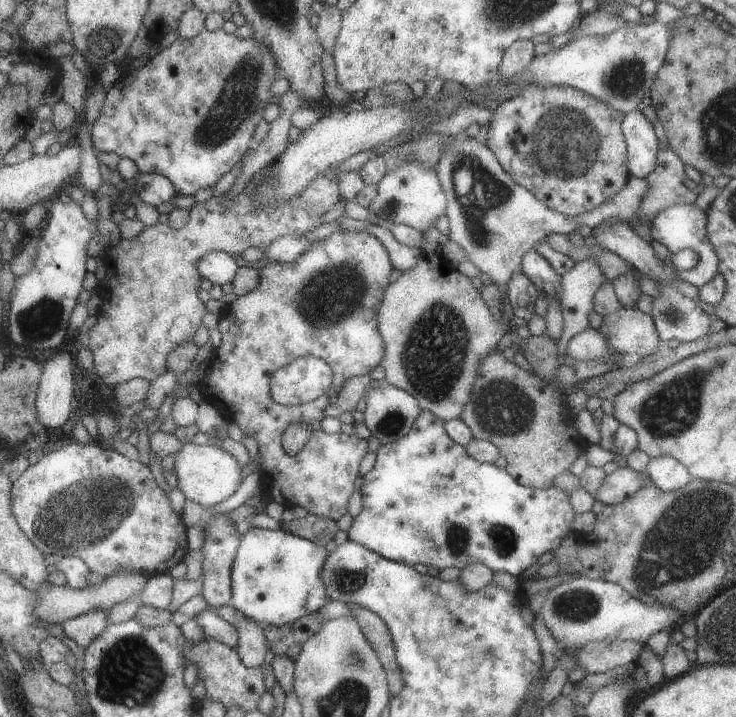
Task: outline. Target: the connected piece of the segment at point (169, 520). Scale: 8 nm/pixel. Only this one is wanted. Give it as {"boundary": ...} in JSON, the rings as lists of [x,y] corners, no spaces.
{"boundary":[[[74,441],[68,446],[46,452],[38,462],[31,462],[30,466],[28,466],[16,482],[13,482],[10,496],[12,496],[10,510],[12,510],[12,514],[14,514],[16,522],[18,522],[18,528],[22,530],[26,538],[28,538],[36,548],[39,548],[45,555],[52,554],[56,557],[70,555],[80,557],[80,560],[84,561],[84,564],[86,564],[92,575],[98,575],[100,578],[106,577],[108,574],[120,570],[120,568],[122,568],[122,570],[140,570],[150,575],[166,573],[170,568],[176,566],[176,564],[183,562],[188,551],[186,538],[187,528],[182,520],[181,514],[174,512],[168,496],[160,489],[156,480],[154,480],[150,468],[138,462],[138,459],[128,460],[128,458],[118,453],[114,448],[109,449],[106,446],[102,446],[99,442],[90,441],[86,444]]]}

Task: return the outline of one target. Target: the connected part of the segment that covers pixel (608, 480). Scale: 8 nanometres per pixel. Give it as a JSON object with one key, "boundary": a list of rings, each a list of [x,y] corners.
{"boundary":[[[629,466],[620,467],[612,474],[606,475],[600,488],[596,490],[594,498],[604,505],[613,505],[642,490],[645,487],[644,484],[648,484],[648,478],[644,476],[644,472],[632,470]]]}

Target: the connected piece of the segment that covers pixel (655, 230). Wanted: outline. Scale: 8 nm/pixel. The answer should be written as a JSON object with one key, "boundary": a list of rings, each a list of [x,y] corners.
{"boundary":[[[694,203],[672,204],[672,206],[664,208],[662,212],[658,212],[658,216],[654,216],[650,227],[650,236],[658,240],[660,244],[664,244],[673,256],[686,248],[698,253],[698,263],[695,270],[678,272],[679,279],[696,286],[696,288],[704,286],[704,284],[710,282],[719,273],[720,260],[718,260],[714,246],[708,240],[706,223],[707,213],[702,212],[700,208],[696,208]]]}

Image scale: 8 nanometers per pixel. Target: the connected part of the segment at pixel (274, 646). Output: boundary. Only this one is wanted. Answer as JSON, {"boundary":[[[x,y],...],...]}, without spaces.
{"boundary":[[[306,614],[284,624],[282,626],[266,625],[263,630],[268,649],[271,649],[276,656],[288,656],[292,662],[302,648],[306,640],[310,640],[317,630],[322,628],[324,621],[318,620],[318,614]]]}

